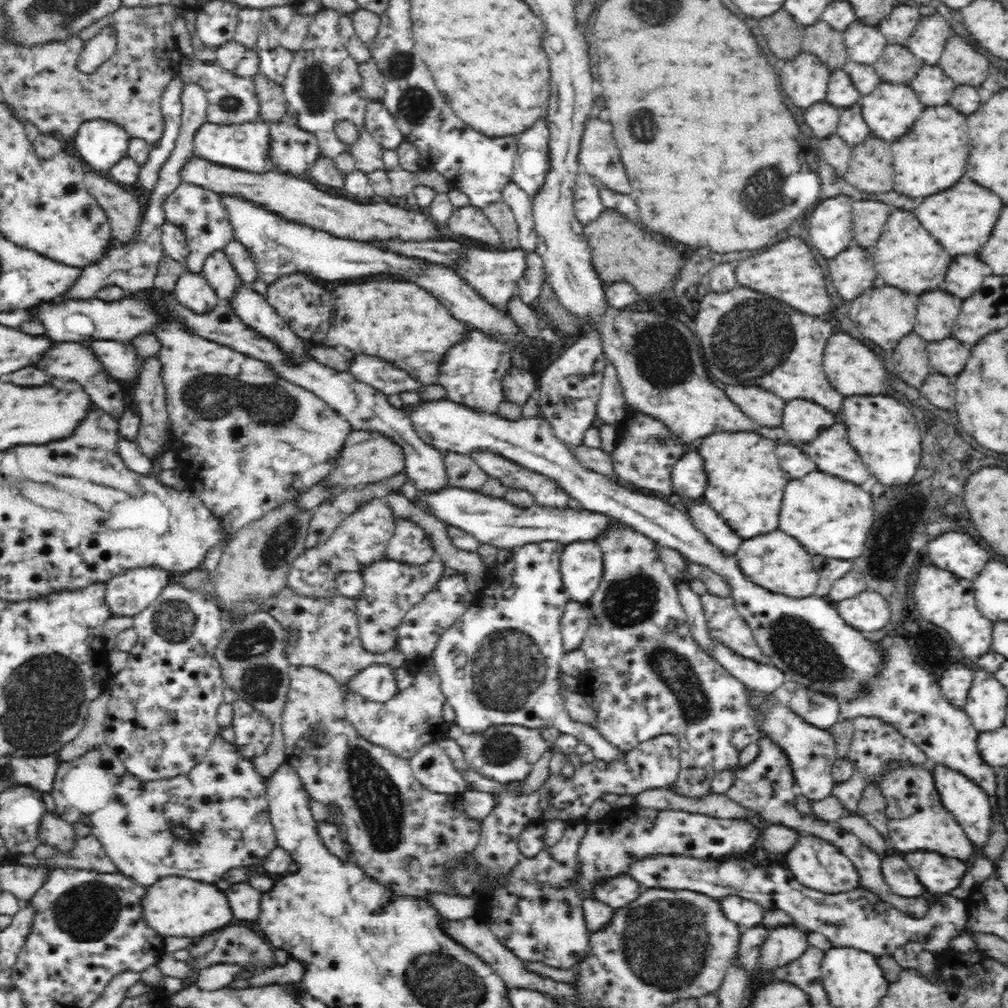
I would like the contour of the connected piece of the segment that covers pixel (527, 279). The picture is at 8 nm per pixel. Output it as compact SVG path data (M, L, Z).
M535 250L525 251L525 255L526 269L517 283L515 292L520 296L522 302L528 306L534 306L534 302L536 302L539 295L539 288L547 278L543 269L542 257Z

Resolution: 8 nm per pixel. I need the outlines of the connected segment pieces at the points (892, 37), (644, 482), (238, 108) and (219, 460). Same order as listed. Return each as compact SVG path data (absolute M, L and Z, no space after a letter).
M898 6L878 25L888 44L905 45L920 20L920 12L912 6Z
M628 406L628 416L617 428L617 443L610 455L616 473L634 486L657 491L664 496L673 494L672 472L674 464L682 457L685 444L675 437L672 430L662 421Z
M183 58L178 72L178 78L185 82L196 82L205 91L208 99L207 120L220 124L245 123L256 121L259 113L259 102L252 78L237 76L217 63L204 63L200 60L189 62Z
M164 323L153 334L161 344L156 357L161 364L171 444L176 445L182 458L194 463L191 474L195 483L187 489L202 500L220 523L220 547L240 528L282 504L296 501L331 471L352 426L316 393L286 380L268 361L192 334L181 324Z

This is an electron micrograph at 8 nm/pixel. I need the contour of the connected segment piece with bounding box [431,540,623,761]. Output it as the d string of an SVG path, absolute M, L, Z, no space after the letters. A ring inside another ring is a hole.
M543 540L532 541L518 546L498 549L495 563L488 570L486 587L479 594L472 604L460 615L456 623L452 624L448 630L445 630L437 642L435 649L432 651L431 659L433 668L437 672L440 679L441 689L444 693L447 703L452 707L456 714L455 723L464 728L466 732L476 732L484 730L491 726L491 724L516 724L521 727L540 729L552 727L564 734L572 734L579 742L588 745L594 756L606 761L611 761L619 757L623 751L613 747L592 725L582 723L580 721L572 720L570 713L564 707L564 697L560 694L557 683L557 676L561 672L560 659L565 653L563 640L560 632L560 621L564 612L564 607L569 601L568 593L564 590L563 582L560 576L560 556L564 545L557 540ZM456 652L460 652L466 656L466 664L463 667L457 667L453 662Z

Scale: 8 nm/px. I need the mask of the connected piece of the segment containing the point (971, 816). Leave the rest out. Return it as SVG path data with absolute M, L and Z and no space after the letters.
M929 762L928 766L942 804L954 815L972 843L984 844L991 831L991 806L984 791L960 771L942 763Z

